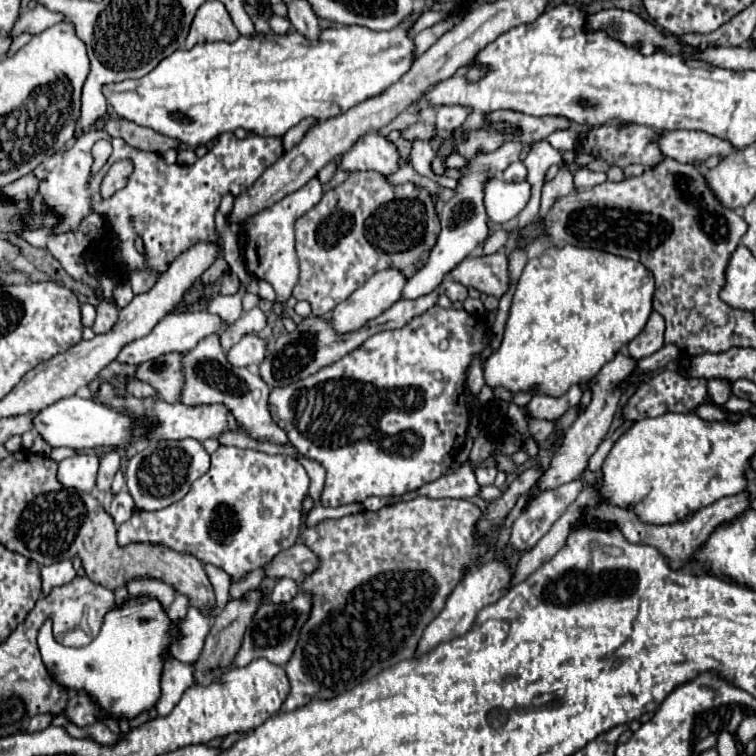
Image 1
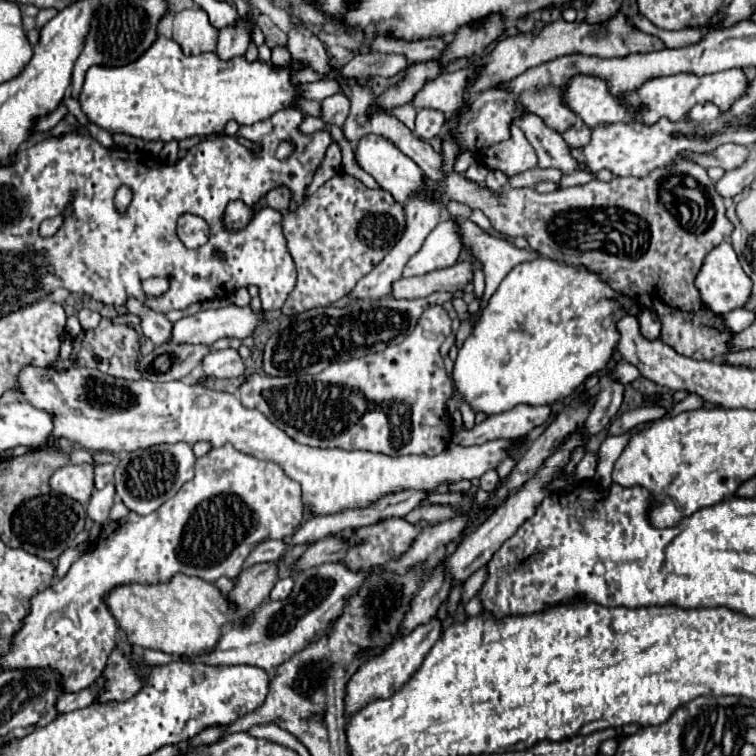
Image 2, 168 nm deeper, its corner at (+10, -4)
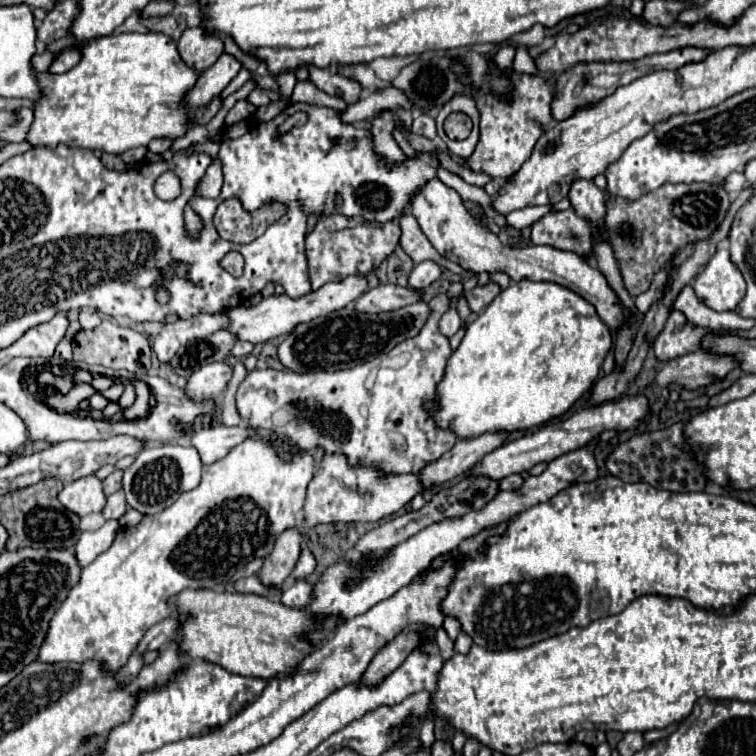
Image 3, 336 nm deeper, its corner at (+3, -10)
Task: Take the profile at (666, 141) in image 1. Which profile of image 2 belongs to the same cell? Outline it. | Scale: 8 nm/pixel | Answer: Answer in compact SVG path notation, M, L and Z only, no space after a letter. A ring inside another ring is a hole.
M723 144L713 154L703 154L703 156L699 156L699 154L683 154L683 156L691 158L693 162L701 164L703 168L721 166L725 170L735 170L749 156L749 148L747 146L737 146L737 144Z

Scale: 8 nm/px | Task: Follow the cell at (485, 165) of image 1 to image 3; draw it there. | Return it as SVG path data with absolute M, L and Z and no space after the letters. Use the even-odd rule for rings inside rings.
M424 260L414 266L412 274L408 276L408 284L412 288L428 288L432 282L436 282L442 276L442 268L434 260Z

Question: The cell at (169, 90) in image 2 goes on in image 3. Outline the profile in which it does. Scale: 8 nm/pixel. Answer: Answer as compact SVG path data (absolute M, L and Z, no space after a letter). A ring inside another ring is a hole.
M128 32L128 34L118 34L118 36L104 36L104 38L90 40L80 50L82 50L80 64L68 70L66 74L48 72L48 66L54 58L54 54L50 52L36 54L32 58L32 68L40 80L40 86L44 88L44 98L36 102L34 124L32 124L32 130L28 132L28 142L32 146L54 148L56 144L68 144L76 148L122 154L130 148L146 146L154 138L178 140L186 136L190 128L208 124L224 104L220 96L214 96L208 104L198 106L198 108L188 108L184 104L186 94L196 86L196 80L200 74L194 68L184 64L184 60L178 54L176 42L166 34Z

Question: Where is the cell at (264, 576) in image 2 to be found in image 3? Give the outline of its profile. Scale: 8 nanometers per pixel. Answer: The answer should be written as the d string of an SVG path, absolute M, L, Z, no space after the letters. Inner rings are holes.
M300 530L282 532L280 540L276 540L276 546L272 554L264 560L264 566L260 570L260 582L268 588L282 588L284 580L294 570L294 564L300 556L300 544L304 542L304 536Z

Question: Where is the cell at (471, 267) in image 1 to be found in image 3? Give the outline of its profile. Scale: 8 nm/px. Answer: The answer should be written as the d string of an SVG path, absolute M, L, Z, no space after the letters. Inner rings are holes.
M386 284L376 286L368 292L364 292L358 302L356 310L360 312L394 312L398 308L404 308L408 304L416 304L422 300L422 294L410 286L398 286L398 284Z

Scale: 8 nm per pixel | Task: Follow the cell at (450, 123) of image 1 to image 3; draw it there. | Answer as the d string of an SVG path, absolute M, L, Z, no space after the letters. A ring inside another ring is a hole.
M420 114L416 120L414 120L414 134L418 136L426 136L430 140L436 138L436 120L428 114Z

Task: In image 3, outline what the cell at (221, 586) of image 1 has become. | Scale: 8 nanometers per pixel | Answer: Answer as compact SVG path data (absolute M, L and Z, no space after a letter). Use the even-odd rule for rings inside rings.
M250 576L250 578L242 578L242 580L236 580L234 582L234 590L236 592L246 592L246 594L260 594L260 596L264 596L264 594L276 594L278 590L274 590L274 588L264 588L262 584L260 584L260 580L258 580L258 576Z

